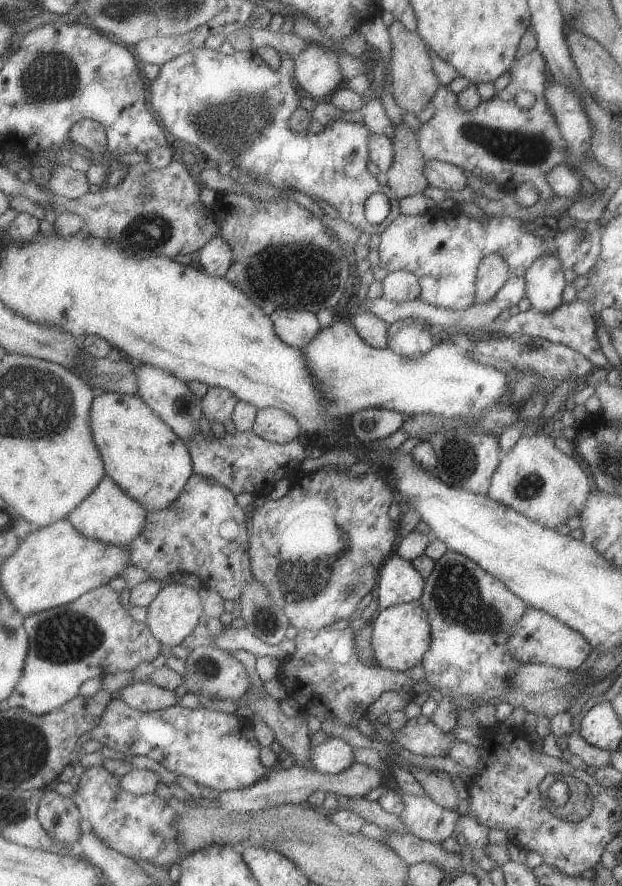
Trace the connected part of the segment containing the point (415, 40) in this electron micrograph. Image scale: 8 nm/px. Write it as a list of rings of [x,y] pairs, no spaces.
[[[396,21],[390,27],[390,34],[394,50],[389,74],[394,84],[394,96],[403,111],[409,111],[416,116],[432,105],[442,86],[434,70],[432,51],[419,32],[409,32],[403,22]]]

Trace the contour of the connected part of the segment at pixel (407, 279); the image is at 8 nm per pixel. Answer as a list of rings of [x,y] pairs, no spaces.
[[[407,270],[389,273],[383,280],[383,297],[391,302],[405,303],[421,297],[421,280]]]

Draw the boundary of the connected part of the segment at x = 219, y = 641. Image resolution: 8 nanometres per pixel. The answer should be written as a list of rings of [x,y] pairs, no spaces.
[[[243,627],[242,629],[231,628],[230,632],[225,630],[217,638],[214,638],[212,635],[211,637],[214,641],[213,645],[219,649],[227,651],[243,649],[243,651],[253,654],[256,659],[265,656],[282,655],[279,650],[281,646],[272,646],[263,642],[261,638],[257,638],[247,627]]]

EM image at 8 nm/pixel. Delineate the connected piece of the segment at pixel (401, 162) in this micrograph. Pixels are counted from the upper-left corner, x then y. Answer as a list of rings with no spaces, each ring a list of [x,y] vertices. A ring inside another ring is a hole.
[[[401,123],[395,133],[394,164],[386,177],[387,184],[401,200],[422,193],[430,184],[425,176],[427,161],[420,150],[418,132]]]

